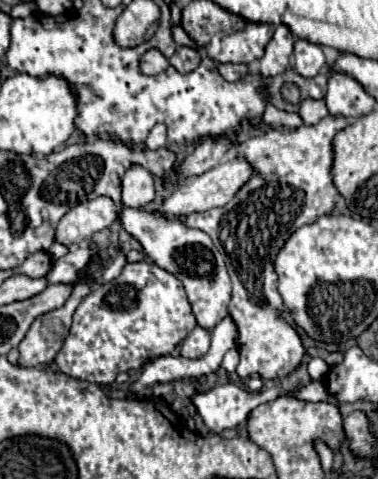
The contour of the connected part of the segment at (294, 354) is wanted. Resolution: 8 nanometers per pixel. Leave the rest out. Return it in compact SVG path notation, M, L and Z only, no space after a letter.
M326 115L316 125L302 123L292 131L270 129L240 143L238 153L254 165L254 177L226 207L192 213L186 218L188 227L210 235L218 251L228 259L228 273L234 285L228 313L238 327L238 377L260 375L264 379L282 379L294 373L304 359L306 349L300 335L280 317L284 303L278 293L274 259L282 243L286 243L298 227L334 213L334 207L342 197L330 175L334 163L334 135L348 123L348 117Z

